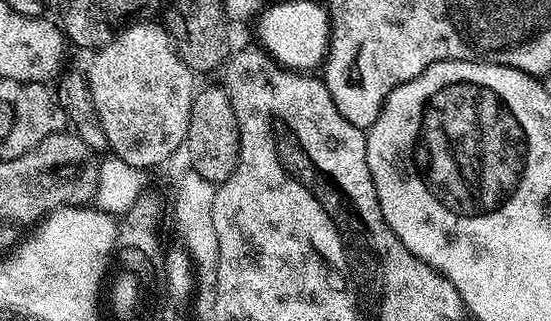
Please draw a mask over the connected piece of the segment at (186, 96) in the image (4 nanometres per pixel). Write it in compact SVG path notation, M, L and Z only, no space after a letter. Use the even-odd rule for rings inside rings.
M135 21L91 58L90 91L113 157L144 171L164 165L183 149L196 93L195 71L184 64L165 25Z

